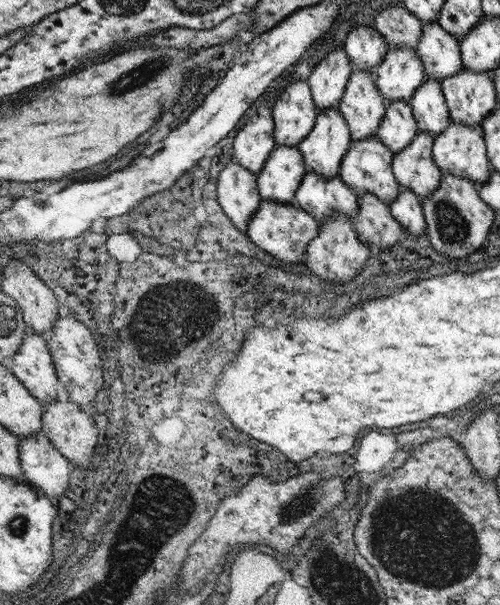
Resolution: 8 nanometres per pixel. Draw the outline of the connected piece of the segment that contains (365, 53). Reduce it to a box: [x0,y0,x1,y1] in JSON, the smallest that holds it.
[344,27,388,71]

